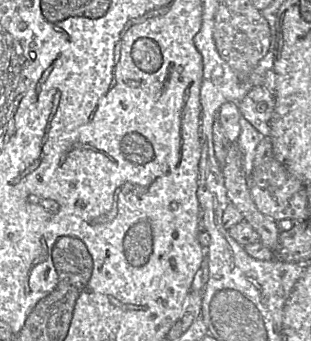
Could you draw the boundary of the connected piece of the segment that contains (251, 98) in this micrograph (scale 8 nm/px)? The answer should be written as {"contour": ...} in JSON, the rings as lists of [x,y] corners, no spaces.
{"contour":[[[254,86],[237,104],[241,115],[264,137],[270,134],[270,122],[274,112],[273,93],[263,86]]]}

